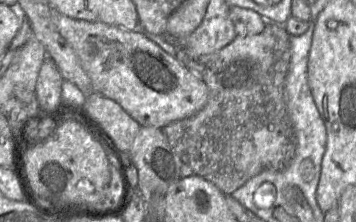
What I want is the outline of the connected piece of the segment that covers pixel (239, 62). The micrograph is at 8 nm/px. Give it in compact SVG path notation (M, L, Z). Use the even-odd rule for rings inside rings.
M267 22L261 33L237 35L231 43L211 54L201 55L188 48L178 48L175 57L197 74L208 89L208 100L203 109L162 128L173 152L193 170L193 174L210 181L225 195L231 195L260 172L284 170L290 165L295 155L296 141L284 95L291 60L290 34L284 25Z

